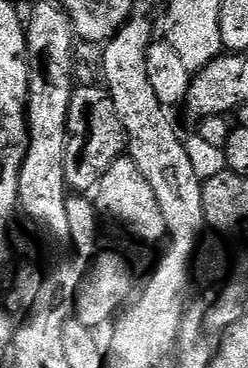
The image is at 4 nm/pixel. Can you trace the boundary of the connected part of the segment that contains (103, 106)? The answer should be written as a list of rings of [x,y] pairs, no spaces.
[[[103,86],[80,87],[72,92],[68,114],[68,144],[66,145],[66,181],[76,193],[92,193],[99,188],[102,177],[125,154],[128,145],[126,129],[111,100],[111,93]]]

